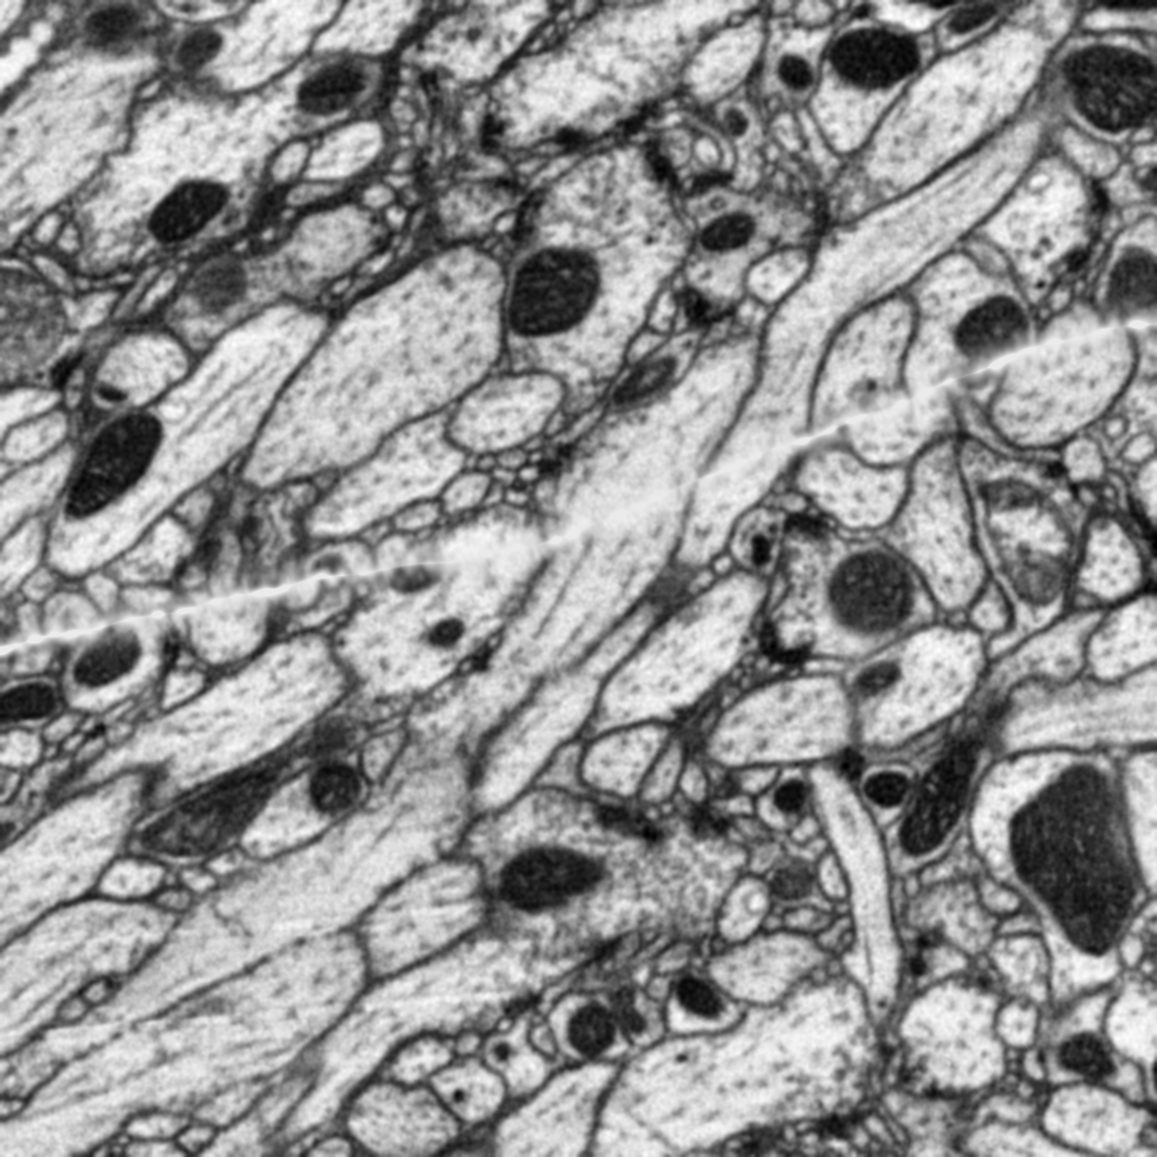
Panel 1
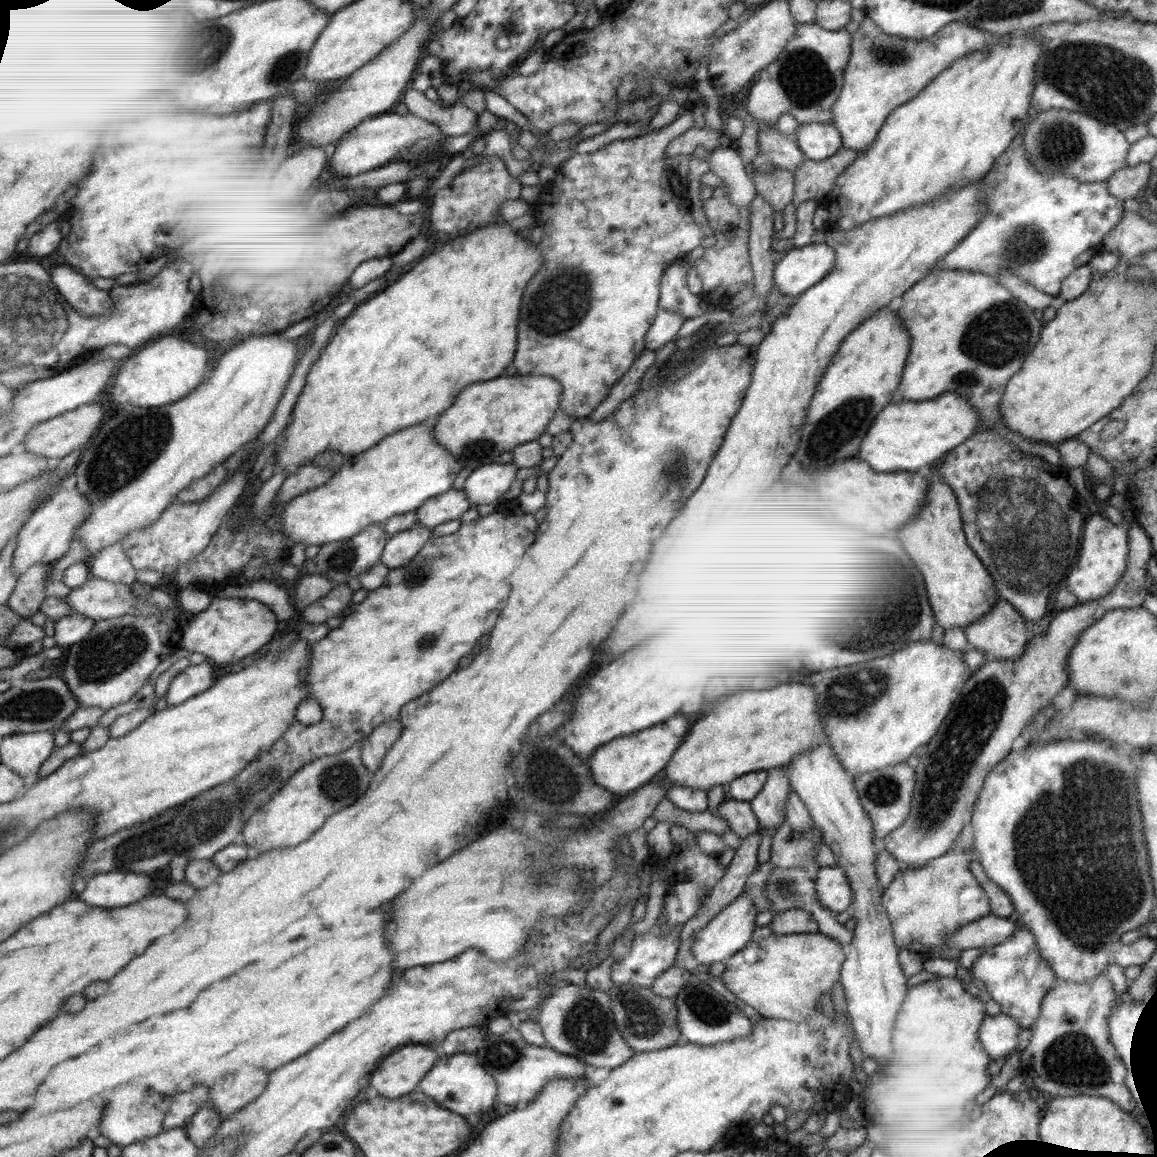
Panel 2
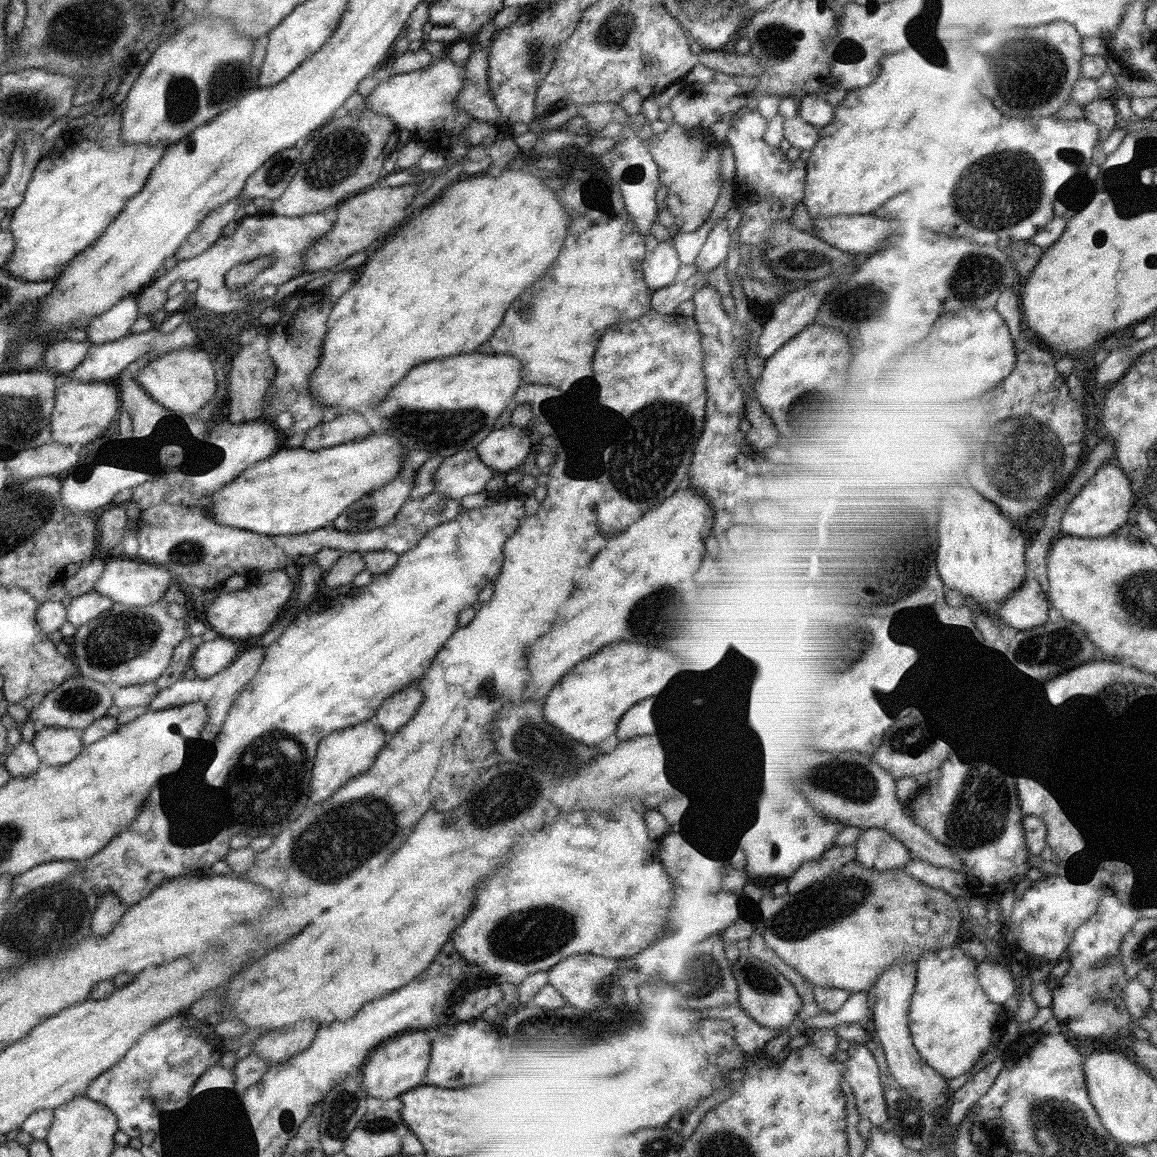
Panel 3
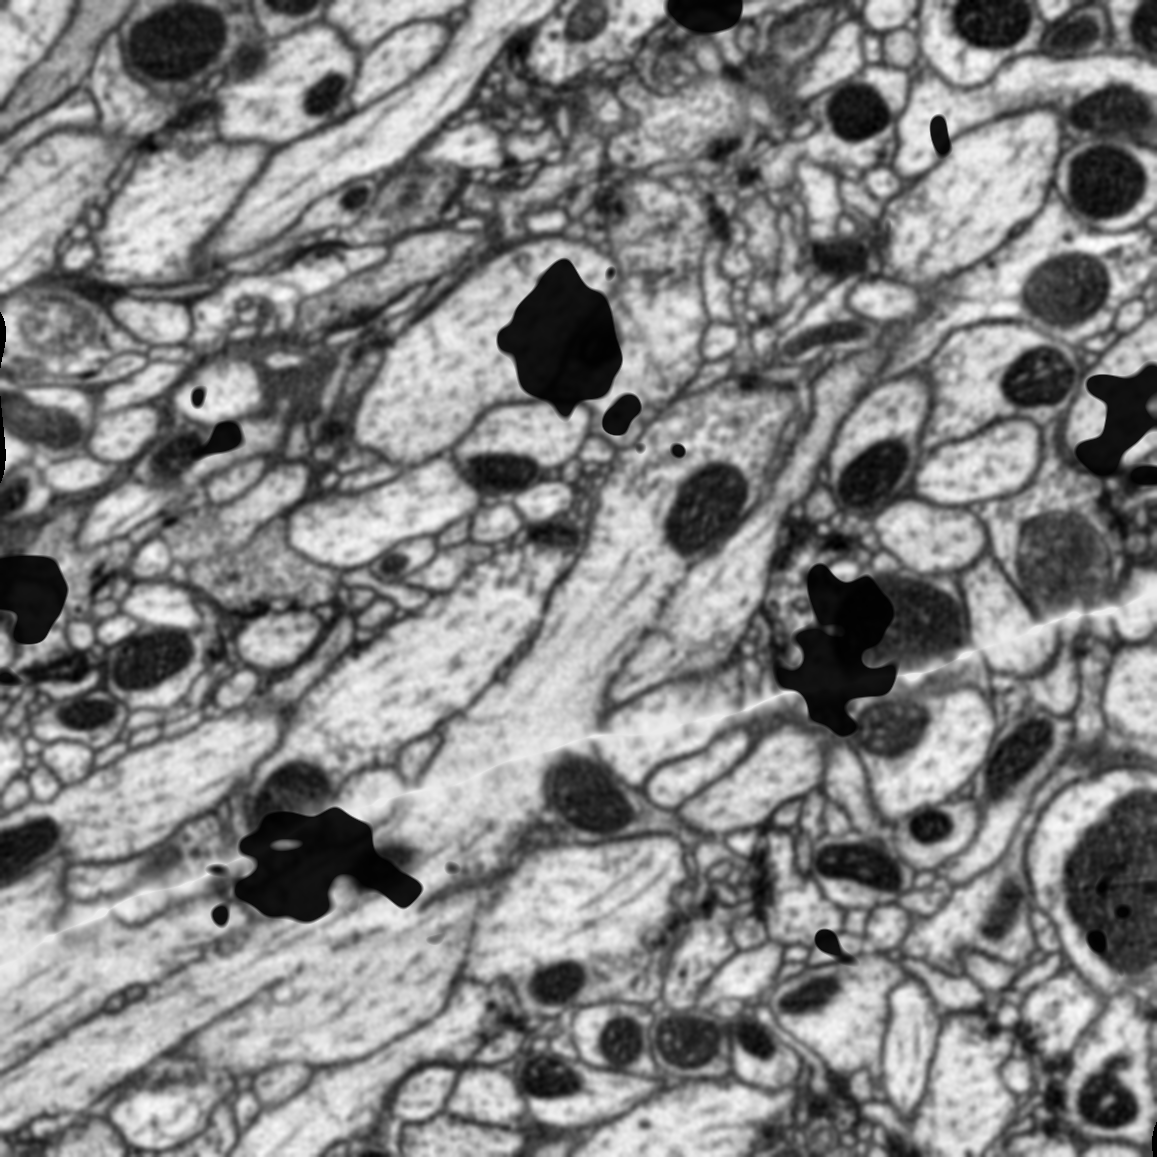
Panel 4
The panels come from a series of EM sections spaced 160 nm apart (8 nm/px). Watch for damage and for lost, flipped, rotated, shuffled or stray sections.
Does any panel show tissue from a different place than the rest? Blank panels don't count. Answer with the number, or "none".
none

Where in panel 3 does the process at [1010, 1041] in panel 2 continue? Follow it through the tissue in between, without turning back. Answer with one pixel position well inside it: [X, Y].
[998, 984]

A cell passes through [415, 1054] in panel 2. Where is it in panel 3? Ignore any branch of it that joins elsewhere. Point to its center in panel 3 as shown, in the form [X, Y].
[399, 1065]

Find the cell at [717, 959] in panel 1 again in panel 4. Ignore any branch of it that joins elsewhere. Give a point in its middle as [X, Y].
[839, 1011]

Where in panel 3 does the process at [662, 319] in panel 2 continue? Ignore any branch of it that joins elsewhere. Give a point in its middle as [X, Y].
[660, 265]

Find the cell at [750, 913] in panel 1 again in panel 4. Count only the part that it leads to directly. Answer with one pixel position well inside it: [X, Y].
[748, 973]

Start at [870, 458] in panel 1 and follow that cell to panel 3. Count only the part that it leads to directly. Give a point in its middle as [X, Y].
[966, 353]

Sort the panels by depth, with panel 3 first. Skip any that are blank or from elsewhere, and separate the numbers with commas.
3, 4, 2, 1

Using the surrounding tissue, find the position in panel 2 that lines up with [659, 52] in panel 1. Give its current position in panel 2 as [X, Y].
[666, 50]

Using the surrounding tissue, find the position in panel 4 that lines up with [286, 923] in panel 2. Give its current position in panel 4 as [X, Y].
[323, 934]

